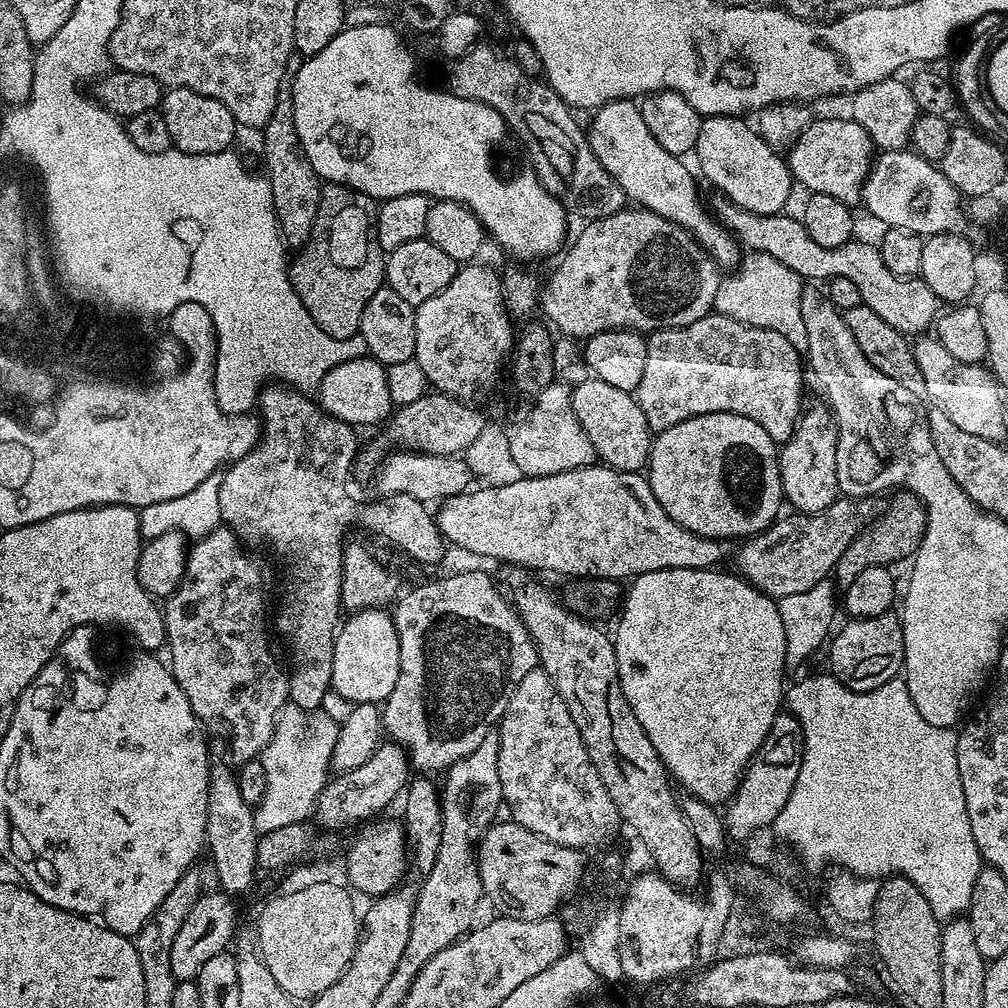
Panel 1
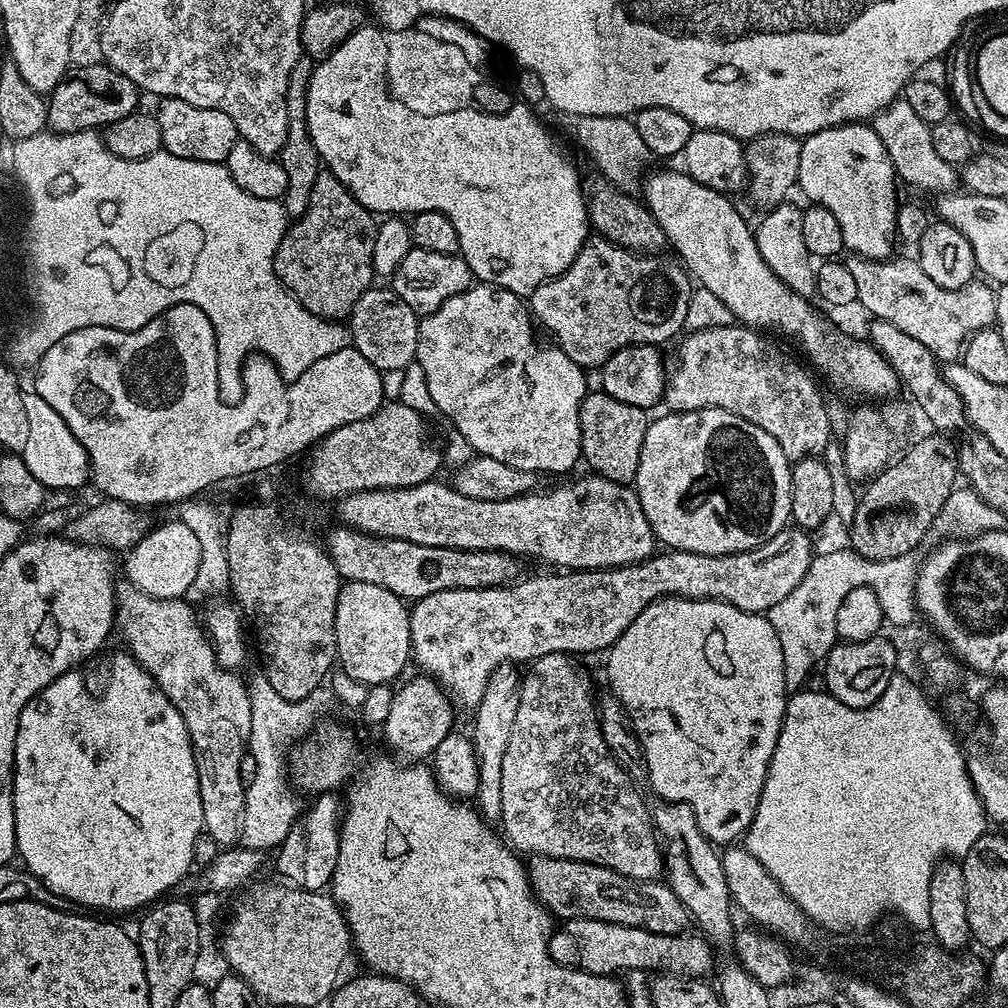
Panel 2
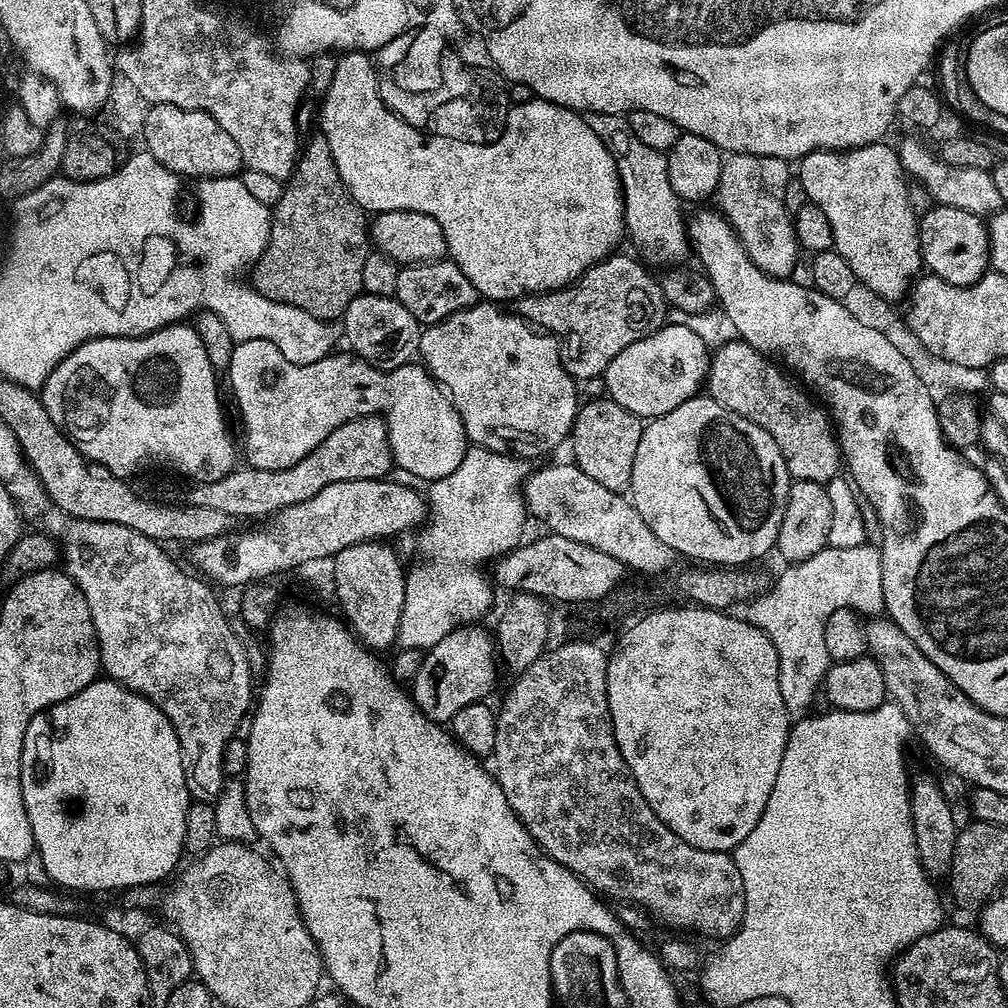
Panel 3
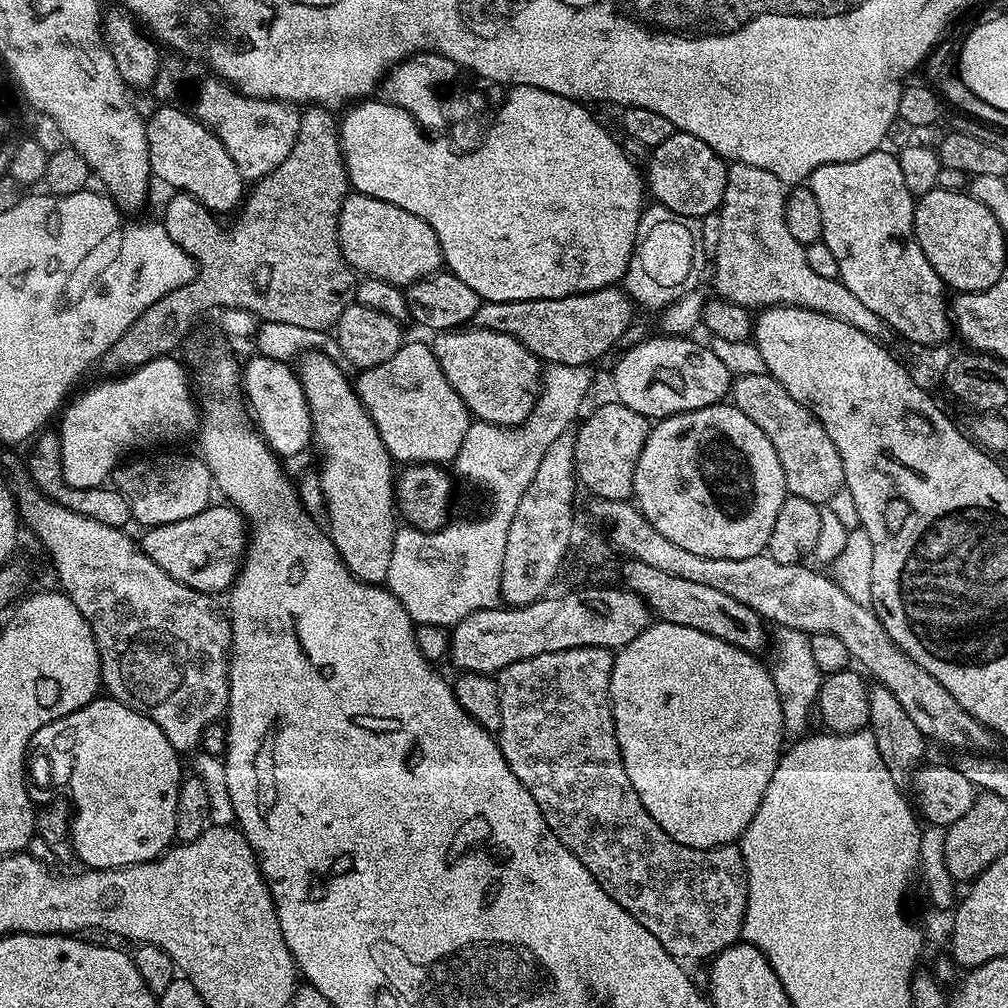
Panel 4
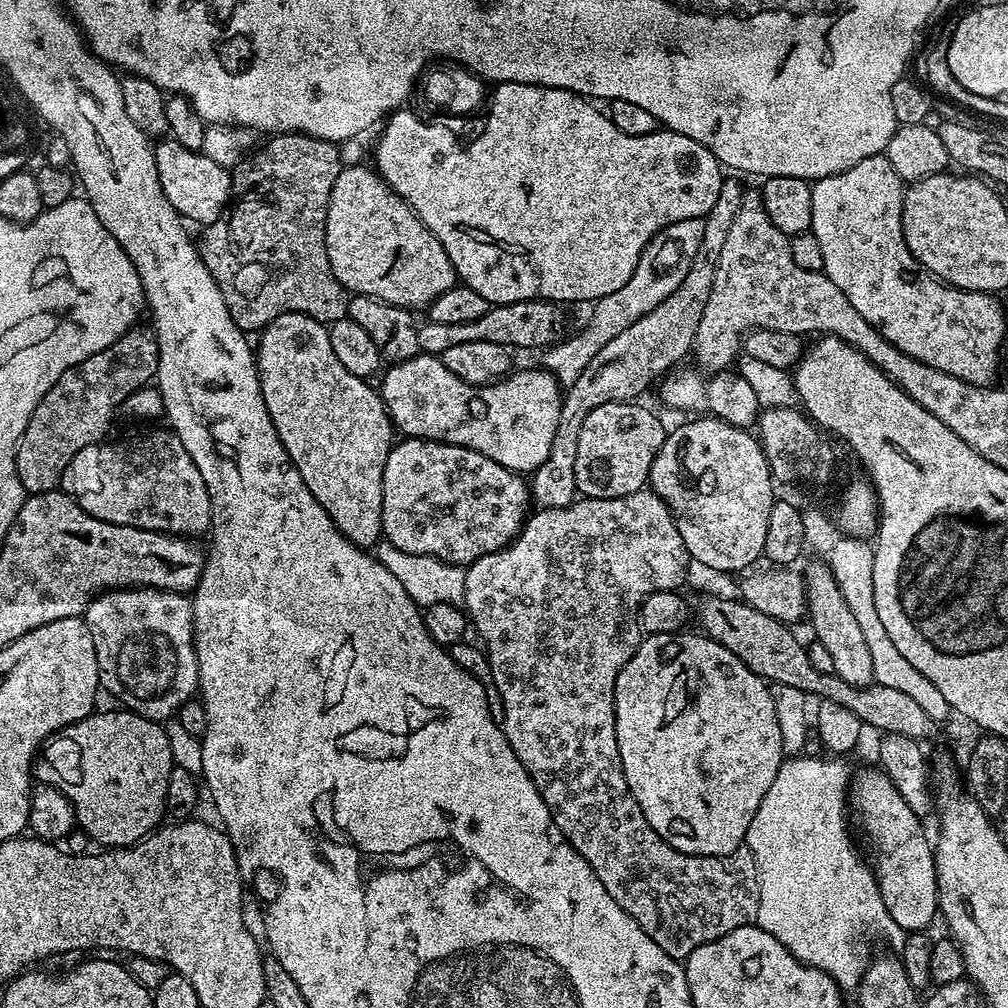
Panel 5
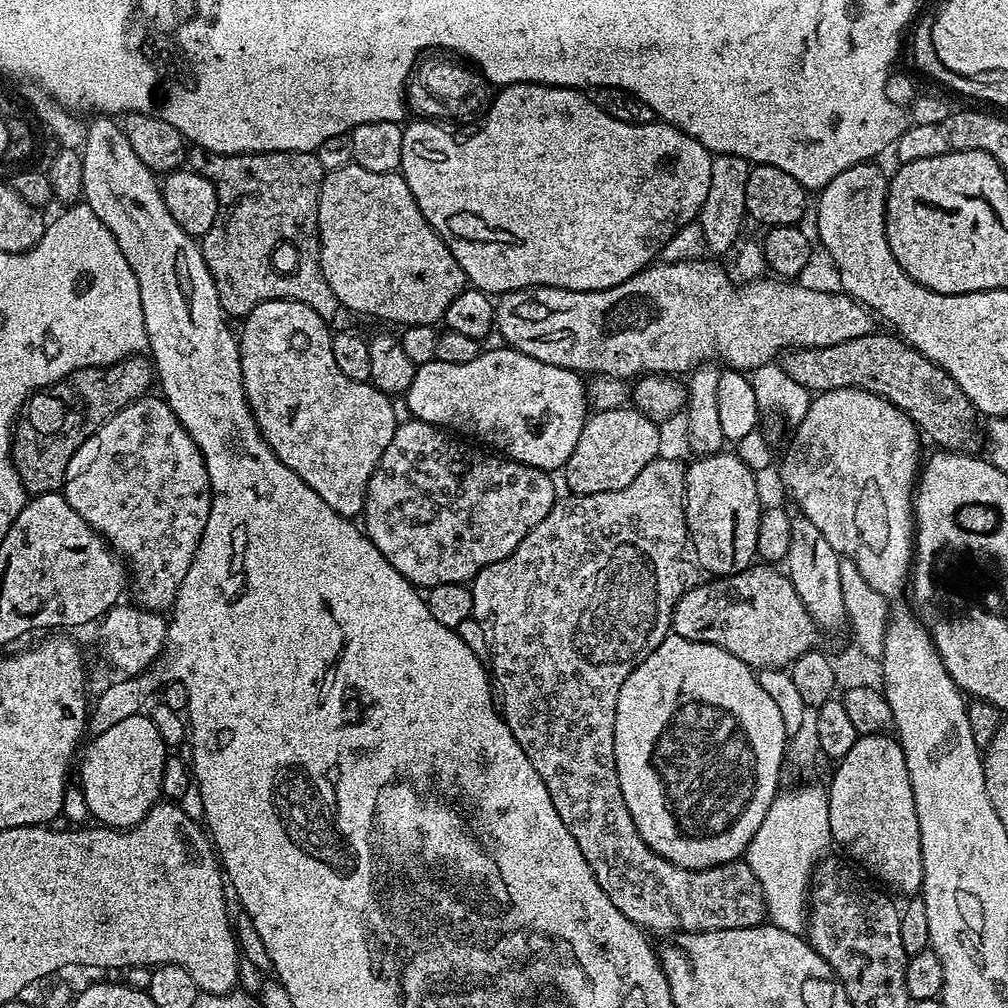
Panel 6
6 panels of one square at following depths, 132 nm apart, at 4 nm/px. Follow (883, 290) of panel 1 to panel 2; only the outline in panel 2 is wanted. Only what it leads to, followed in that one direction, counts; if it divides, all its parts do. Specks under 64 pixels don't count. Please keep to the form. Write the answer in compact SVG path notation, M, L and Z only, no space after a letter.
M855 254L847 257L846 263L850 274L854 277L854 283L858 286L858 300L870 314L877 320L891 322L893 326L898 326L898 330L910 334L910 338L922 342L930 354L934 354L941 362L956 362L961 359L964 351L964 341L969 336L973 336L978 330L991 328L996 322L996 293L987 283L973 282L961 288L940 288L938 282L933 282L922 270L919 259L896 260L889 258L886 260L867 260L864 256Z

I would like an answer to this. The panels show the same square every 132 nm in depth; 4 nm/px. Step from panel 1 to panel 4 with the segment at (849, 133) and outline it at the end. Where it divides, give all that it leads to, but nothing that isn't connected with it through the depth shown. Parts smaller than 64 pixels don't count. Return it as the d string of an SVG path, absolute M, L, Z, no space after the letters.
M877 150L854 162L823 164L807 177L806 184L814 198L818 198L818 207L822 209L822 239L838 262L838 274L846 290L874 310L895 335L897 332L905 336L914 346L943 345L954 332L950 300L947 295L944 297L944 281L938 278L934 266L926 262L926 254L922 254L922 246L916 241L912 229L916 205L910 190L906 190L906 182L902 182L902 166L898 166L896 156Z

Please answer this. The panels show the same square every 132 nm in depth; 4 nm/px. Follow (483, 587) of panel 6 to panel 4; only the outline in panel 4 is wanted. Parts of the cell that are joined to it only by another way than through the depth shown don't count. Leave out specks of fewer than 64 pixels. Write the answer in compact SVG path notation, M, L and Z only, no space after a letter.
M571 648L550 654L538 654L534 658L526 658L522 662L514 662L503 668L495 677L502 702L502 726L498 733L500 749L510 770L514 770L518 782L522 782L522 786L530 790L534 802L538 802L538 810L542 810L550 830L554 830L554 834L558 834L560 841L572 851L574 858L578 858L578 862L582 862L582 866L586 866L586 870L594 874L602 890L606 890L606 894L610 894L610 898L614 898L614 902L618 902L622 910L626 910L638 922L642 922L642 926L646 926L646 930L650 930L650 934L654 934L654 938L662 942L662 946L675 960L708 962L719 952L729 948L731 944L737 943L744 931L744 915L748 909L748 872L744 868L744 859L736 844L723 844L721 848L702 849L682 846L682 842L674 842L674 838L670 838L670 834L666 834L666 830L662 830L662 826L658 826L658 822L650 818L646 806L642 806L642 798L638 798L634 786L630 786L630 778L626 778L626 766L622 762L612 717L610 682L613 659L613 653L607 648Z

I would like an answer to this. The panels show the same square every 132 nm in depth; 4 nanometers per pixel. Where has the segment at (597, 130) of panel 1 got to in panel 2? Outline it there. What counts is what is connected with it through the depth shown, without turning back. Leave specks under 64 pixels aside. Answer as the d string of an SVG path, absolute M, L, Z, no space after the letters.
M679 171L656 172L649 180L647 177L642 184L642 193L644 192L642 200L654 214L658 226L662 226L662 234L666 234L671 251L677 252L675 255L679 263L687 269L691 279L699 287L710 290L710 294L717 296L726 306L726 310L730 310L733 321L753 330L777 328L782 335L789 336L804 351L803 359L817 373L825 372L830 383L841 384L842 387L849 388L860 396L895 397L892 395L895 394L896 388L898 389L898 377L896 371L890 366L890 362L886 362L884 355L870 342L856 340L854 337L848 337L834 330L827 315L823 311L819 312L812 305L813 301L809 297L790 290L790 286L783 284L778 274L774 274L774 270L770 270L770 266L762 262L753 229L750 224L748 228L743 214L728 201L731 199L723 192L710 190L710 186L702 186L702 182L689 176L687 171Z

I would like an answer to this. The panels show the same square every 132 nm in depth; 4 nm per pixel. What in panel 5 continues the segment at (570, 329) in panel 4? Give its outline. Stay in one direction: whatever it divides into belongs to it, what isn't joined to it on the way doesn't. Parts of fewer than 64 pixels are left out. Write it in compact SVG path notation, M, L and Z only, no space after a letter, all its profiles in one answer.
M523 300L513 304L489 306L478 322L462 322L442 326L431 322L418 327L418 346L421 353L443 357L444 351L459 346L461 342L494 342L506 349L537 348L543 350L559 341L565 335L564 316L555 303L547 300Z

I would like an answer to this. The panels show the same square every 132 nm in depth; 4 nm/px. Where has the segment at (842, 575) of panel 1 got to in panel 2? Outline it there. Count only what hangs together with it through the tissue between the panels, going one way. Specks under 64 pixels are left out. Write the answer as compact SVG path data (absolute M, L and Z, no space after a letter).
M931 434L924 436L908 453L905 451L899 458L893 459L891 465L883 468L877 476L867 481L865 492L859 493L857 510L850 523L848 536L852 539L850 548L862 558L872 560L902 558L902 554L910 554L920 548L924 535L932 531L932 523L943 504L950 498L958 484L958 444L951 435Z

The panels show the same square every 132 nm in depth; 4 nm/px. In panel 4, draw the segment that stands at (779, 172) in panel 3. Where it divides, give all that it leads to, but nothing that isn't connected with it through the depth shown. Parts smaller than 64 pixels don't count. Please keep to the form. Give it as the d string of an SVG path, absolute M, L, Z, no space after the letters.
M735 162L728 164L726 174L726 190L722 194L722 202L718 209L720 216L720 233L716 236L716 288L721 297L749 310L763 310L781 306L794 306L814 310L822 314L830 314L830 318L838 318L838 322L847 322L850 326L862 330L862 334L870 334L870 338L881 342L887 341L890 329L887 324L874 314L865 304L839 280L822 278L810 270L810 262L806 262L806 250L790 235L784 217L784 197L786 185L781 177L770 174L768 168L746 166Z

